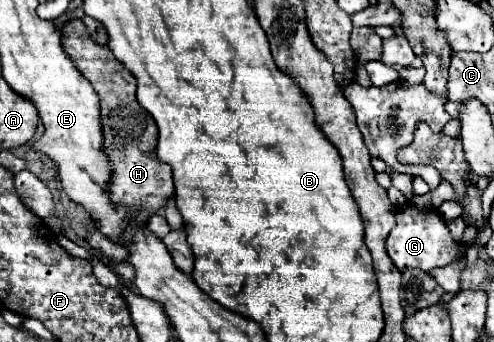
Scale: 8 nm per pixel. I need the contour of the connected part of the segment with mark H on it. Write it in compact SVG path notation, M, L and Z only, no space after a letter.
M74 19L72 23L68 23L62 31L62 47L66 51L66 55L74 61L76 69L92 83L94 91L100 97L100 107L102 107L102 127L104 127L104 147L108 157L112 159L112 181L108 185L108 197L114 205L126 205L132 207L134 211L138 211L138 219L140 223L148 221L150 215L154 215L160 207L166 205L168 197L174 195L174 183L172 183L172 171L170 165L166 165L164 161L158 159L156 155L156 143L158 143L158 127L156 121L152 119L152 115L140 107L140 103L136 101L136 79L134 75L130 75L130 71L112 55L112 51L104 45L96 45L90 35L86 33L86 27L82 23L82 19Z

